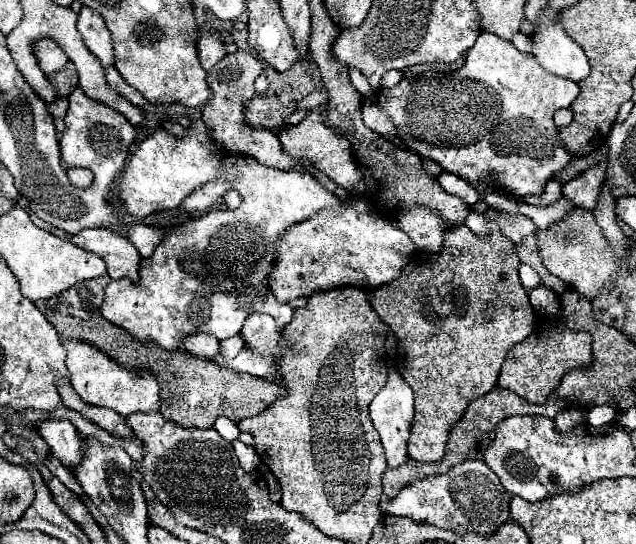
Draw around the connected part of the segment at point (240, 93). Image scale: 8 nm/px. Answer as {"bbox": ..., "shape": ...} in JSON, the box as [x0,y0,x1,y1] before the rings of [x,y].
{"bbox":[202,49,312,171],"shape":[[[242,49],[220,59],[218,67],[214,67],[208,73],[208,85],[212,89],[213,96],[202,111],[202,121],[210,129],[216,145],[226,149],[226,151],[256,157],[262,165],[274,167],[274,169],[300,167],[304,171],[310,171],[312,165],[308,165],[304,159],[290,157],[282,149],[282,143],[278,141],[274,131],[270,131],[266,127],[250,127],[244,121],[244,101],[250,101],[254,97],[254,79],[262,73],[262,69],[264,69],[262,61],[258,61],[252,53],[242,51]]]}

